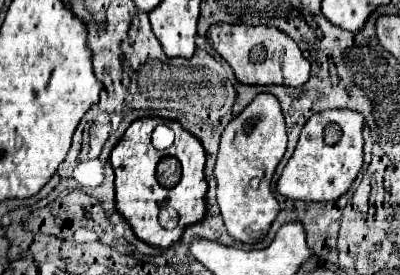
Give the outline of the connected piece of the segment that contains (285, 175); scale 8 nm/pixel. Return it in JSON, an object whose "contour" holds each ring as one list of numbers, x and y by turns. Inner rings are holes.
{"contour":[[350,109,322,111,312,115,302,127,296,151,278,179,278,193,300,201,332,201,344,195,364,163,362,127,364,117]]}

